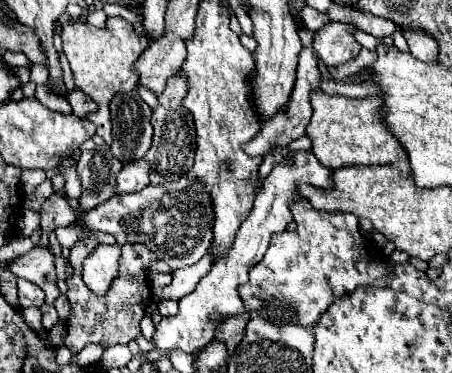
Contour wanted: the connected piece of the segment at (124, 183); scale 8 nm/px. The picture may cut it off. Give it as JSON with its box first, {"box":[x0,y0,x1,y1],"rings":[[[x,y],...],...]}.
{"box":[116,160,150,194],"rings":[[[146,160],[130,162],[118,174],[116,192],[118,194],[124,194],[124,192],[140,192],[144,186],[150,184],[150,178],[148,176],[150,176],[150,164]]]}

